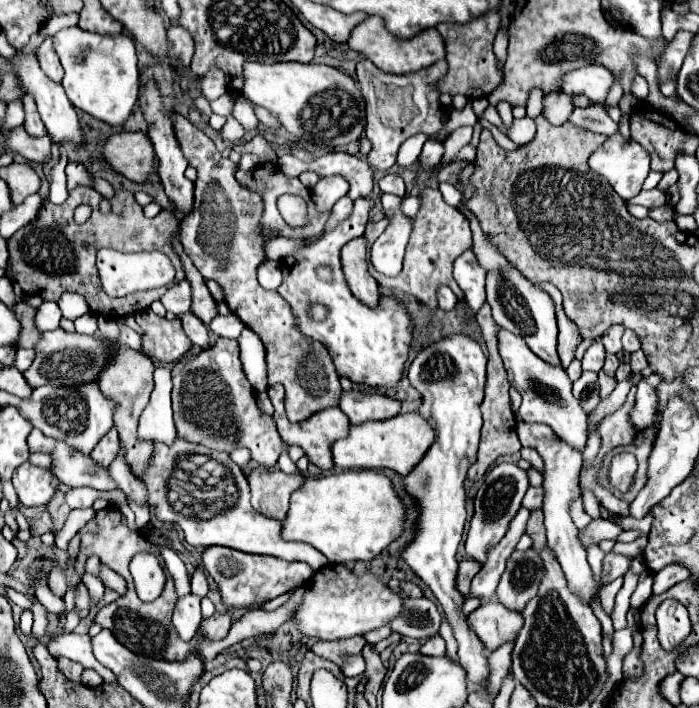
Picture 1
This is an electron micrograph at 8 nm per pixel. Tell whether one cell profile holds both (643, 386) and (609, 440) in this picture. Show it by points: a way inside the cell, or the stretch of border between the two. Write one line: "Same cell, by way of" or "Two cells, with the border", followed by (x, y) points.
Two cells, with the border (636, 386), (638, 387), (636, 405), (631, 411), (630, 416), (632, 424), (639, 431)

